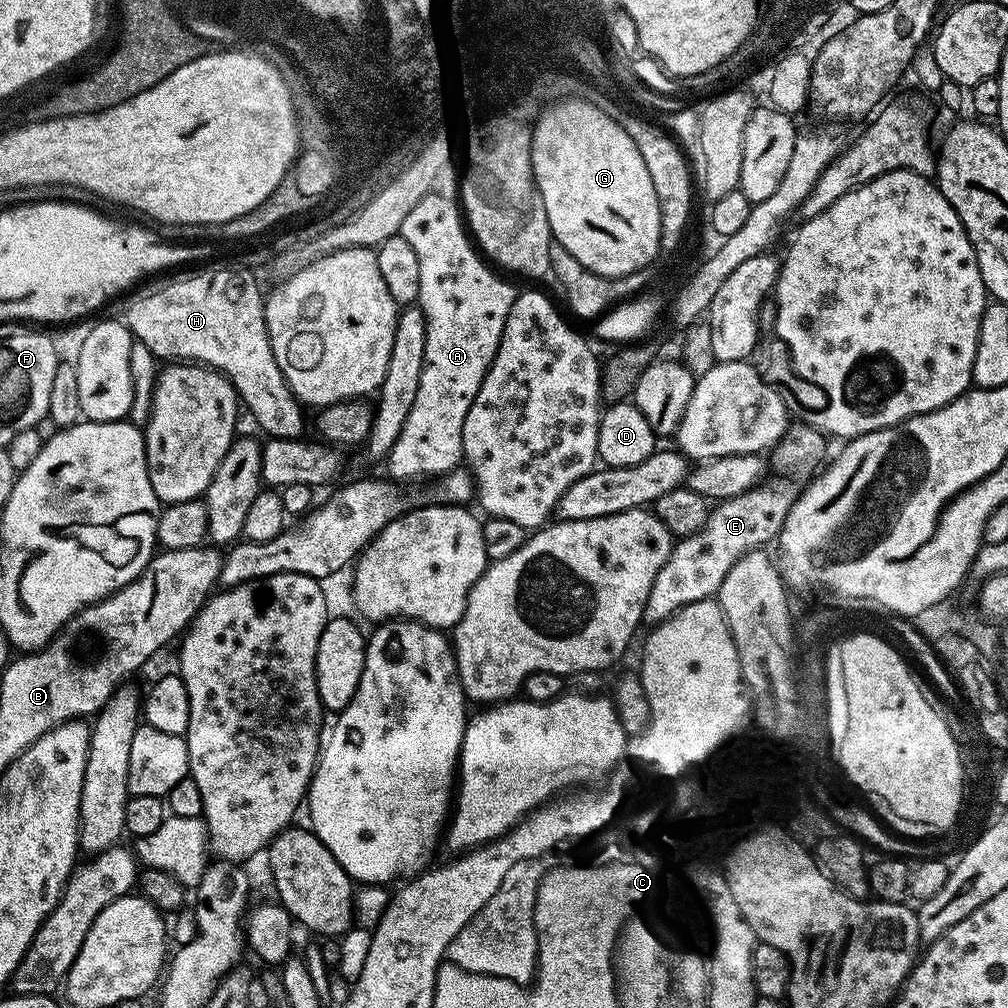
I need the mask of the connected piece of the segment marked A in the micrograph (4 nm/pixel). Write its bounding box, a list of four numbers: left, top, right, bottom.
[386,190,518,482]

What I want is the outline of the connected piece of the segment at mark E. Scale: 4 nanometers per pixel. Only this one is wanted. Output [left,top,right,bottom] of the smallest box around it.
[643,422,828,626]

